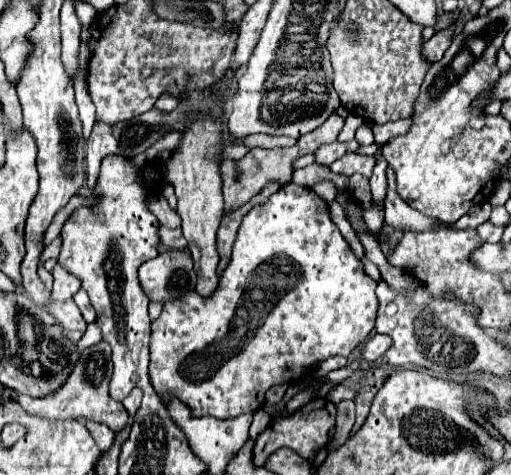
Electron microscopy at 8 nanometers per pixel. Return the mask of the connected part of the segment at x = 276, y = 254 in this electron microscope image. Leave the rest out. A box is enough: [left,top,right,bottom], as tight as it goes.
[150,184,378,418]

